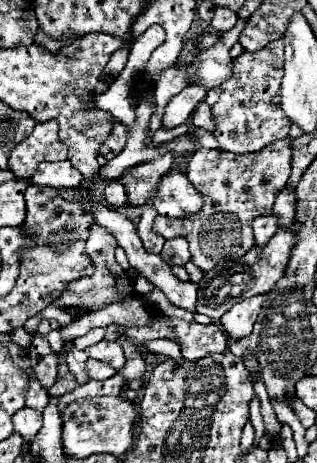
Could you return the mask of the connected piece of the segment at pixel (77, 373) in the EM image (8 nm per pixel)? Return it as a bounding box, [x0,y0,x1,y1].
[66,343,90,385]

